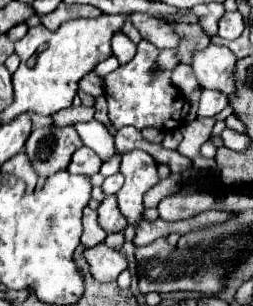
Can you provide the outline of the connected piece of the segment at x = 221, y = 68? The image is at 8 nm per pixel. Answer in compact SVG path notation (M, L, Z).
M208 44L206 50L194 54L192 60L194 76L204 90L218 90L228 96L228 100L236 94L234 88L234 70L236 70L236 56L224 48Z

